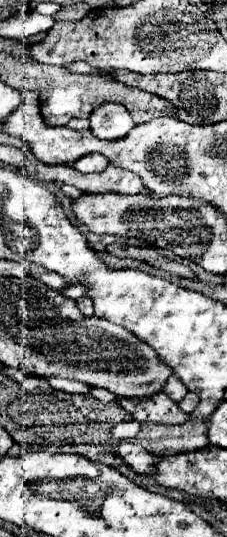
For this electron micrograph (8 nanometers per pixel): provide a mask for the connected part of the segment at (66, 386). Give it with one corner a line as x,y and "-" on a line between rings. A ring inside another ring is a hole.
48,379
48,383
54,387
54,389
60,389
64,393
90,393
92,387
84,385
84,383
78,383
78,381
68,381
68,379

